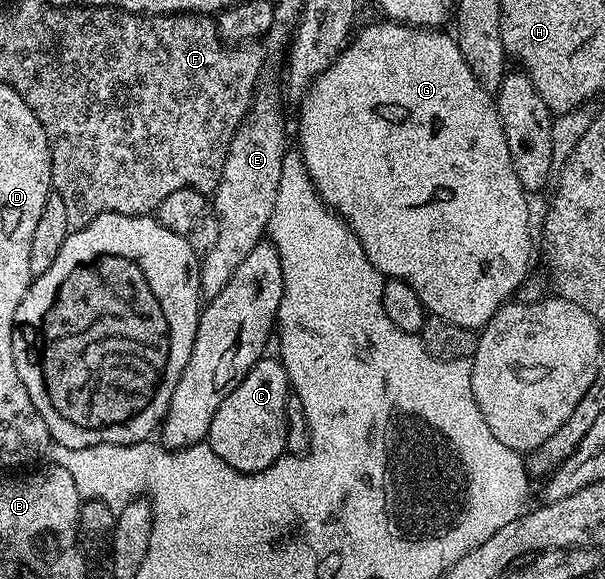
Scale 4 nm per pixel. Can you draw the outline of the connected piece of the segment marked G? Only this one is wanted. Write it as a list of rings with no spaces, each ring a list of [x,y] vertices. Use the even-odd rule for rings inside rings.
[[[387,18],[381,19],[381,24],[368,24],[364,29],[357,31],[355,35],[349,39],[348,43],[340,50],[339,56],[333,61],[317,80],[312,83],[311,88],[304,93],[304,99],[299,105],[300,108],[300,144],[298,151],[302,154],[302,158],[306,162],[306,170],[310,170],[310,178],[314,182],[314,186],[318,190],[318,194],[327,203],[333,212],[336,212],[342,219],[346,220],[352,228],[352,233],[358,238],[358,242],[362,242],[362,250],[366,250],[366,258],[370,258],[370,262],[380,271],[381,276],[394,280],[401,280],[410,286],[414,286],[414,294],[418,294],[418,298],[422,298],[425,309],[431,315],[442,318],[446,322],[454,322],[454,326],[466,326],[467,328],[483,329],[484,325],[490,322],[490,318],[503,304],[509,303],[519,293],[520,285],[528,279],[532,264],[532,216],[528,213],[529,193],[525,192],[522,182],[518,182],[518,174],[514,174],[514,162],[510,162],[510,146],[506,146],[506,134],[504,127],[500,121],[500,115],[496,109],[496,102],[493,93],[489,89],[483,88],[478,82],[478,78],[474,78],[474,74],[470,70],[470,66],[466,66],[466,58],[463,57],[462,50],[457,44],[457,37],[450,34],[447,36],[444,30],[437,30],[432,26],[413,26],[410,24],[398,24],[394,20]]]

